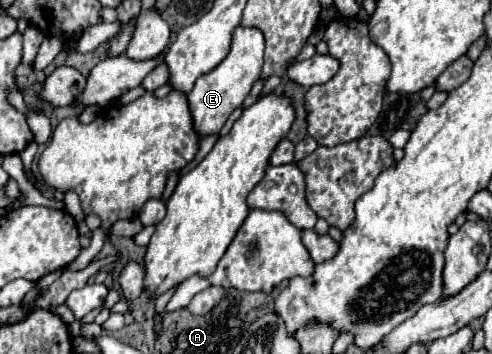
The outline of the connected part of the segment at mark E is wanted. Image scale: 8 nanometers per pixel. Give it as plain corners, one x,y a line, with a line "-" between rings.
238,26
234,30
232,48
230,54
208,74
200,76
192,88
192,92
186,96
192,116
192,126
200,138
218,134
228,116
242,106
244,98
250,94
252,84
260,78
262,72
262,56
264,56
264,36
260,36
258,28
242,28

